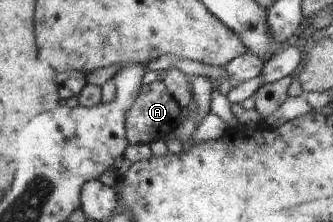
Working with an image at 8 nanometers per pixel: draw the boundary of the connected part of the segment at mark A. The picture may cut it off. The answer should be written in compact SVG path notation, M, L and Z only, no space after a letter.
M164 82L142 84L139 97L127 111L128 141L134 145L151 144L181 125L181 107L170 95Z

